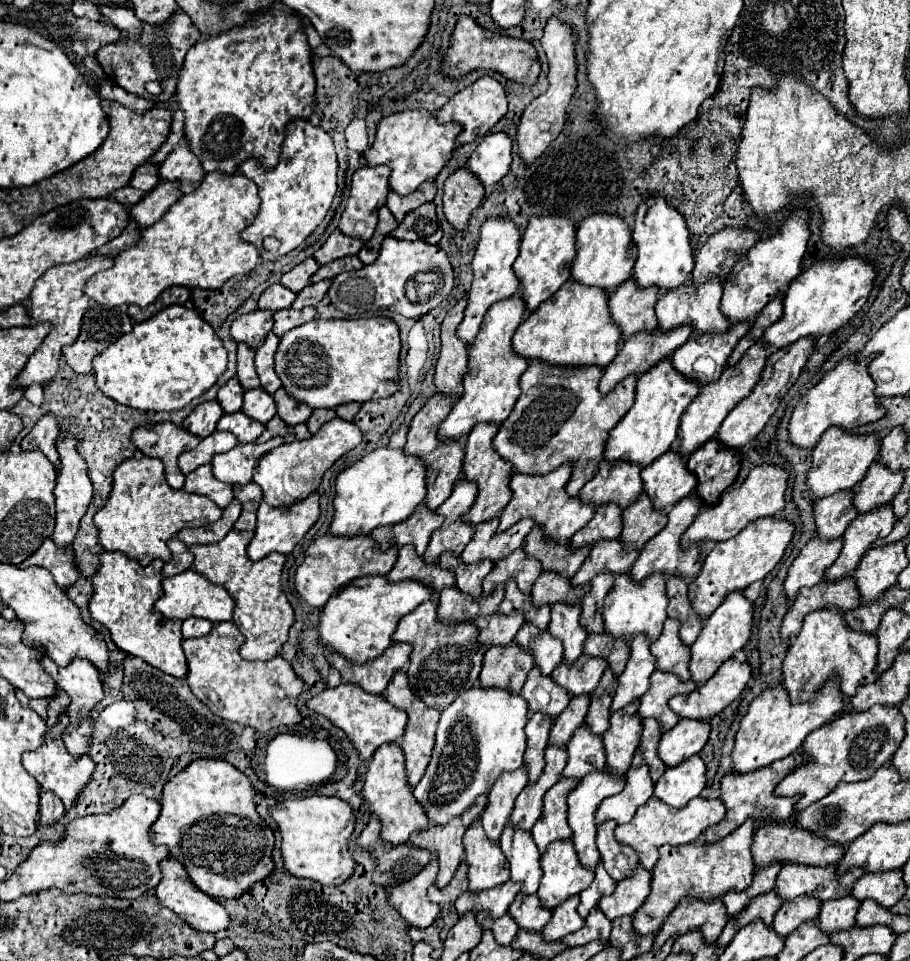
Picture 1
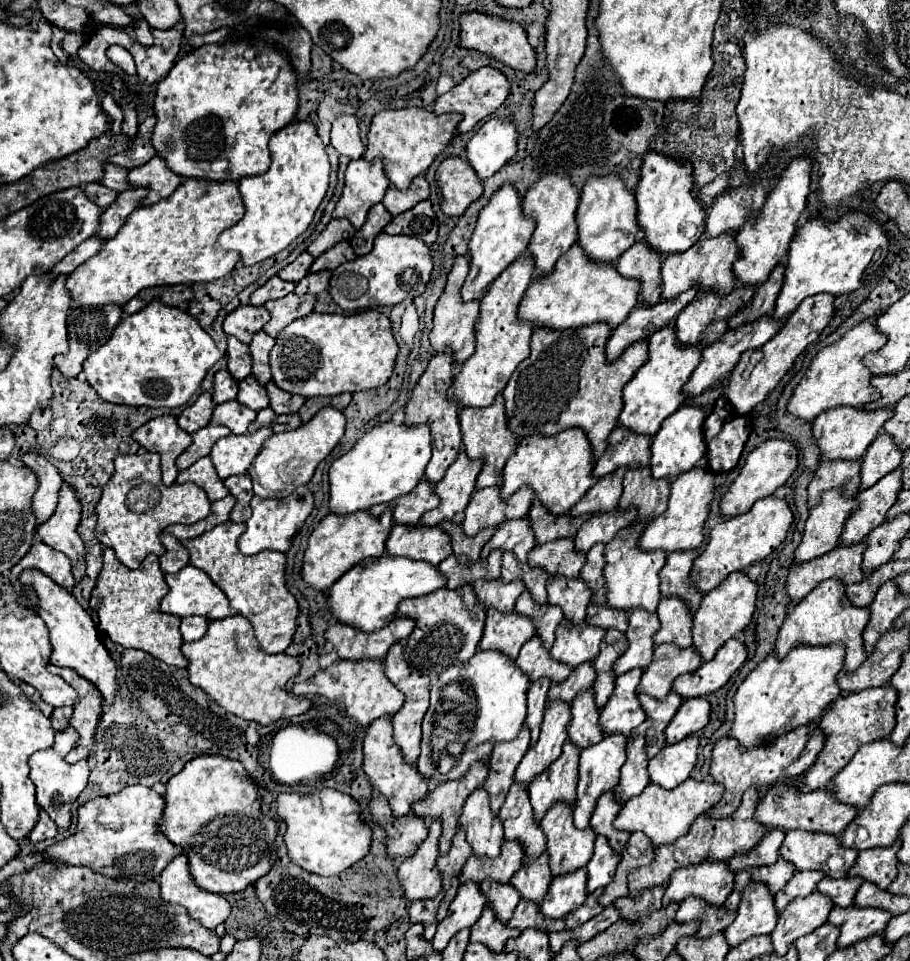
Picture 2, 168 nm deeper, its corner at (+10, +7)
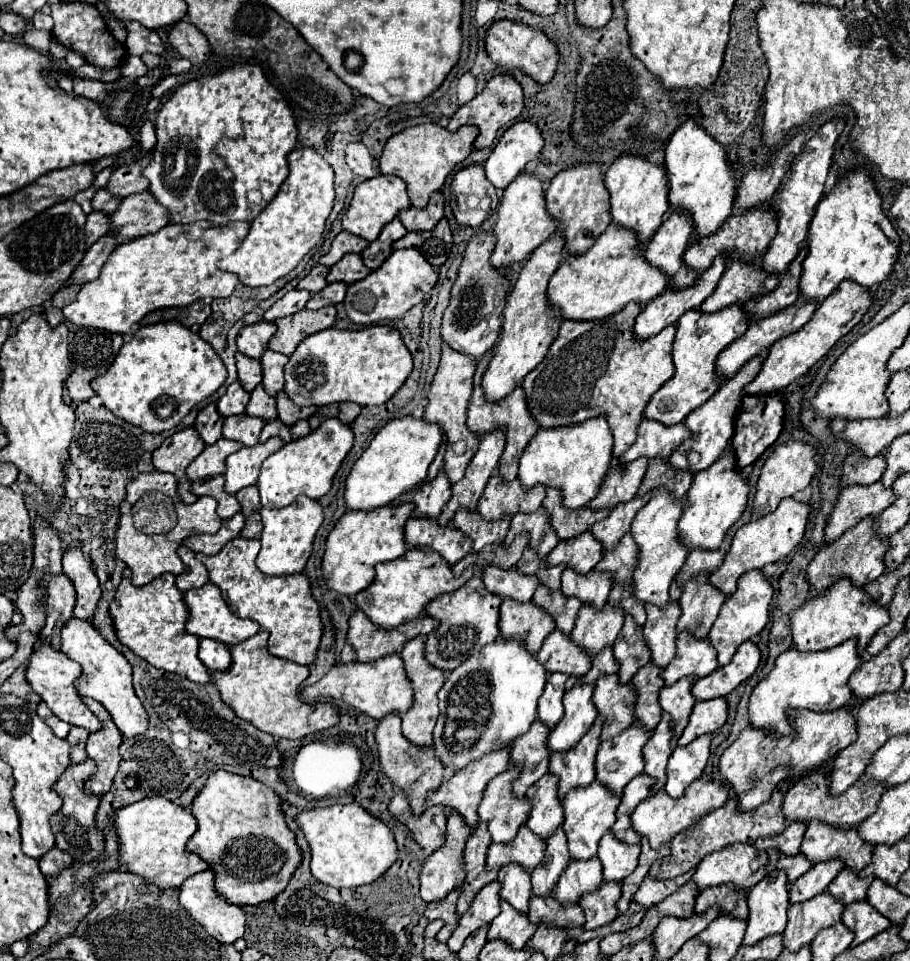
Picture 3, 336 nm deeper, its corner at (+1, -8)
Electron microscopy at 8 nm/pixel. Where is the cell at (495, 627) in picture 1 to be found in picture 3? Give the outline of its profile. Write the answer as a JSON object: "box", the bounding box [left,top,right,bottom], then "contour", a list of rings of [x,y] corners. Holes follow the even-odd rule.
{"box":[483,566,539,604],"contour":[[[487,566],[483,570],[483,584],[491,594],[525,604],[531,602],[531,596],[539,586],[539,580],[535,576],[525,576],[515,572],[515,568],[501,570],[497,566]]]}

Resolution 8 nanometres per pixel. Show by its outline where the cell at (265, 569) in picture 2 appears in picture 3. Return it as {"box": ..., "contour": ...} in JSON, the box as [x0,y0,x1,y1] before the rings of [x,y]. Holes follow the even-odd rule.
{"box":[199,538,323,664],"contour":[[[233,538],[219,554],[199,556],[209,572],[209,580],[221,588],[229,606],[237,610],[239,618],[255,620],[261,630],[269,632],[269,652],[277,658],[291,660],[295,664],[311,664],[317,654],[323,624],[319,618],[319,604],[311,596],[309,580],[305,574],[289,576],[265,576],[255,566],[259,552],[259,540]]]}

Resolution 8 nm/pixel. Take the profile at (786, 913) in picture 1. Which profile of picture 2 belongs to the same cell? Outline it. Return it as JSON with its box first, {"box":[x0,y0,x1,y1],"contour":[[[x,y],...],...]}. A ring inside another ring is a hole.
{"box":[774,871,824,911],"contour":[[[796,871],[792,875],[792,879],[774,895],[776,899],[776,909],[778,911],[784,911],[784,907],[796,899],[796,897],[804,897],[804,895],[810,895],[818,881],[824,877],[822,871]]]}

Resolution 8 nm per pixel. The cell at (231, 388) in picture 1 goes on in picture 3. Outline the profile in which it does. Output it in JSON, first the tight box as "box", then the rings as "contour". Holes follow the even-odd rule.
{"box":[217,382,249,416],"contour":[[[233,382],[227,392],[219,398],[217,402],[217,410],[221,416],[233,416],[233,414],[243,414],[245,406],[249,402],[249,394],[241,388],[239,382]]]}

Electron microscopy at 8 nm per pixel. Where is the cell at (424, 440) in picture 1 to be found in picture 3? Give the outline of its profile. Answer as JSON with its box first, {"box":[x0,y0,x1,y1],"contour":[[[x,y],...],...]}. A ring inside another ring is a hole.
{"box":[423,344,479,482],"contour":[[[443,344],[443,354],[441,354],[441,362],[437,368],[437,374],[431,382],[431,390],[429,390],[429,404],[425,408],[423,418],[427,422],[435,422],[443,428],[443,432],[447,434],[447,454],[445,454],[445,464],[443,464],[443,472],[447,474],[447,478],[451,482],[459,482],[463,478],[463,472],[467,468],[467,464],[471,462],[471,458],[475,456],[477,448],[479,448],[479,436],[467,430],[467,404],[471,400],[473,394],[473,374],[475,374],[475,366],[477,362],[473,362],[469,356],[449,348],[447,344]]]}

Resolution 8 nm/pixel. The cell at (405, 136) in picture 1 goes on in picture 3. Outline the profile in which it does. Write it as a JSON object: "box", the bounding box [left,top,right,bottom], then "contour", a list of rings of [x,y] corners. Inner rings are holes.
{"box":[379,124,479,208],"contour":[[[419,124],[419,126],[407,128],[385,142],[385,148],[379,160],[379,172],[399,176],[407,184],[411,206],[425,208],[429,196],[445,184],[445,178],[449,176],[449,172],[469,156],[477,134],[479,130],[475,126],[461,126],[457,132],[449,132],[447,128],[439,124]]]}

